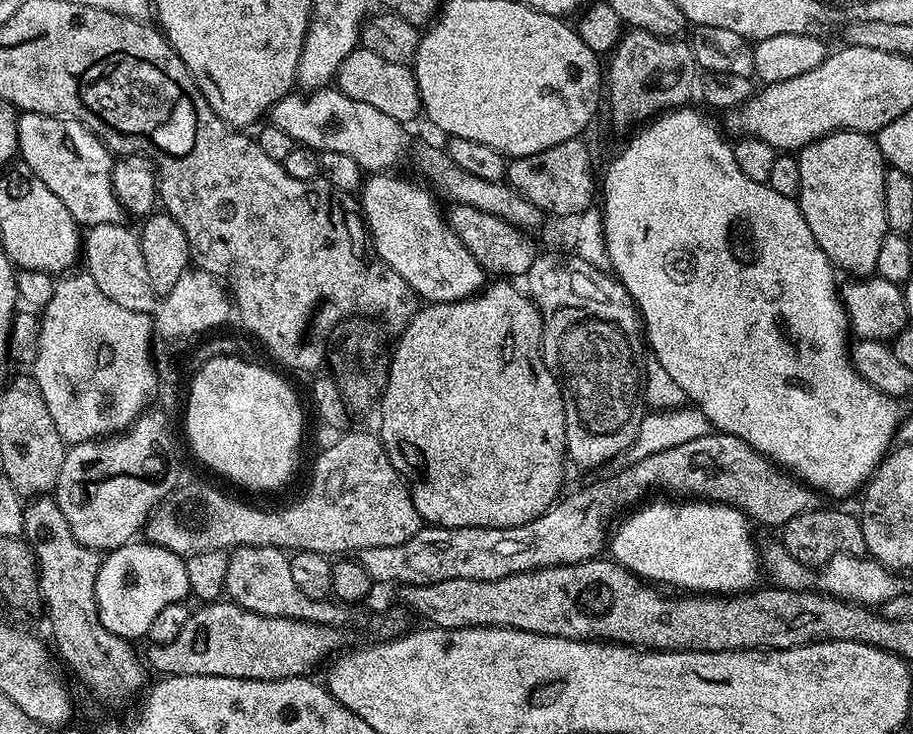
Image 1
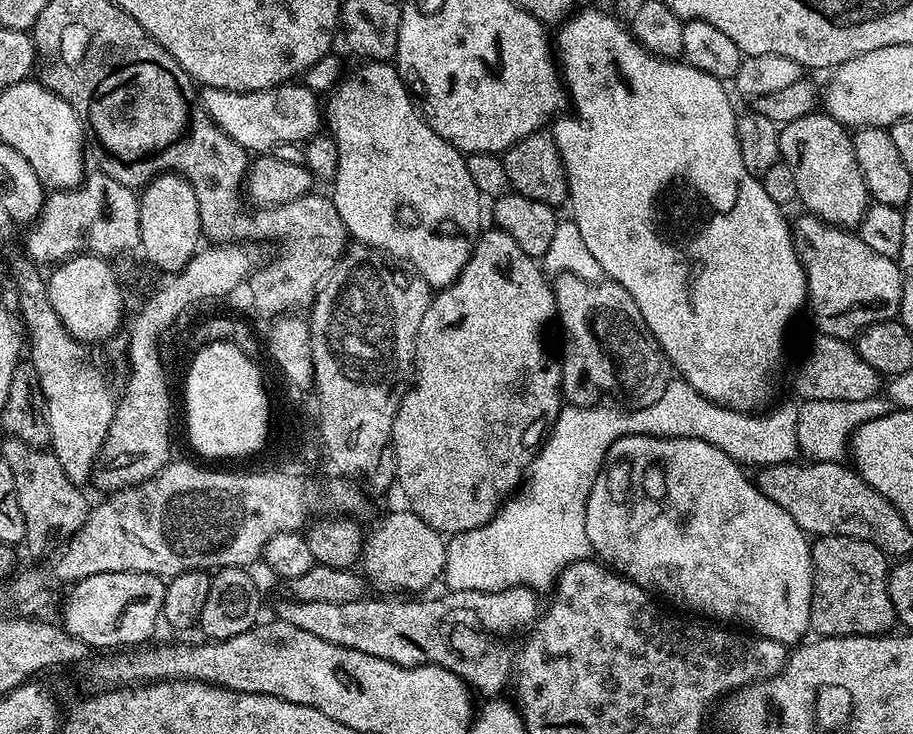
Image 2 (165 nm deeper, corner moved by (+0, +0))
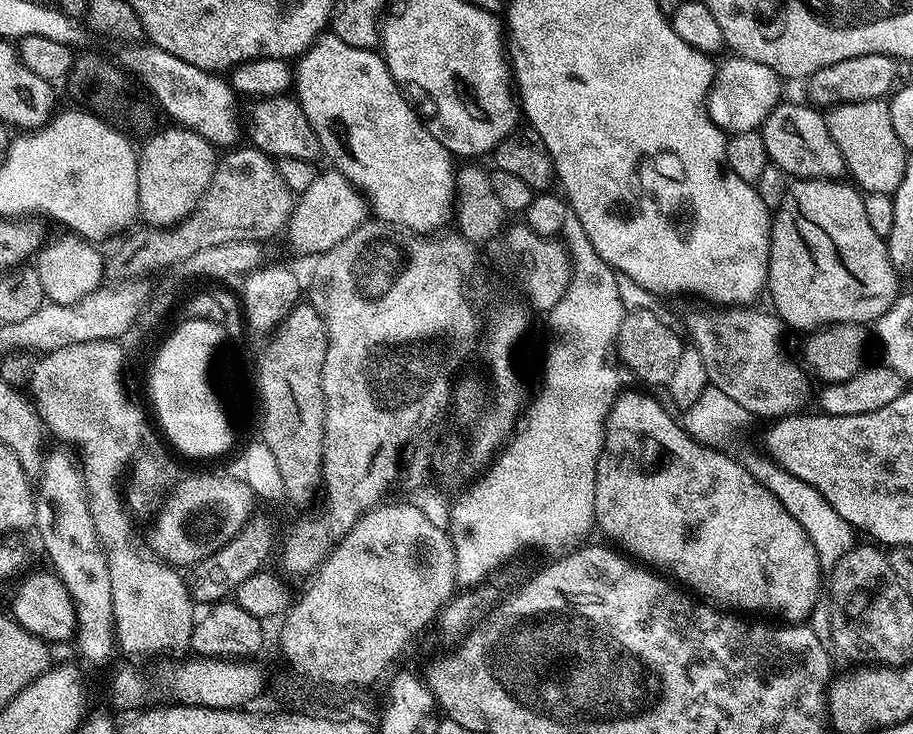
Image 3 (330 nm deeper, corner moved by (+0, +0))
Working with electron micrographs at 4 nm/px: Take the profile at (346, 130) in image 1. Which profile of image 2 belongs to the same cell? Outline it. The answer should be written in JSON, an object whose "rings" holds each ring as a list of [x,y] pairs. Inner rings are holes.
{"rings":[[[296,82],[267,88],[261,92],[231,92],[217,88],[204,88],[198,99],[208,111],[212,121],[234,142],[252,154],[268,154],[280,144],[303,145],[322,128],[322,104],[317,93]]]}

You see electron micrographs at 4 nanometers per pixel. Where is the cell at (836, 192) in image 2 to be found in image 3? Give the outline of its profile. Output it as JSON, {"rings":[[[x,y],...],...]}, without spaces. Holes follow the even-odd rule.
{"rings":[[[781,102],[764,119],[762,135],[766,142],[769,161],[777,164],[789,177],[802,180],[840,180],[845,175],[844,159],[830,138],[828,121],[823,111],[807,103]]]}

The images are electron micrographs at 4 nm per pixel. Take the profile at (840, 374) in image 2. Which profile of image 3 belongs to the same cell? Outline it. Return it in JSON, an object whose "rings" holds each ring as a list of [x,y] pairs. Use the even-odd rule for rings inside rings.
{"rings":[[[722,306],[708,311],[712,312],[690,313],[684,324],[692,335],[690,344],[702,356],[709,385],[734,398],[752,418],[779,418],[807,409],[808,399],[814,396],[813,381],[788,357],[784,349],[786,325],[775,311],[759,312],[756,306]]]}

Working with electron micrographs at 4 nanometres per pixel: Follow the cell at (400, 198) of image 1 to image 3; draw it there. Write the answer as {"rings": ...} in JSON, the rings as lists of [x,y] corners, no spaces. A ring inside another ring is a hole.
{"rings":[[[321,34],[311,46],[299,57],[294,64],[294,96],[300,101],[302,110],[306,114],[306,122],[310,122],[310,126],[314,130],[314,134],[318,134],[318,142],[320,143],[320,151],[325,157],[332,159],[331,167],[335,171],[345,176],[349,183],[353,185],[364,197],[371,215],[375,219],[393,226],[399,226],[407,231],[417,234],[436,234],[441,231],[440,228],[444,223],[451,221],[454,216],[454,205],[456,202],[456,172],[452,163],[454,157],[451,152],[446,150],[446,146],[442,146],[442,142],[438,142],[438,138],[434,138],[434,134],[430,134],[427,123],[422,119],[421,113],[410,103],[409,97],[405,95],[396,79],[390,74],[388,64],[384,60],[383,55],[379,51],[370,48],[359,48],[358,46],[346,46],[346,42],[342,42],[342,38],[331,34]]]}

